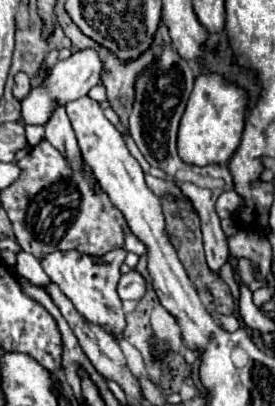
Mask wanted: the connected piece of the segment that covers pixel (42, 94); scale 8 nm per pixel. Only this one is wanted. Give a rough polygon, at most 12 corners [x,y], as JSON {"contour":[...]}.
{"contour":[[94,48],[58,62],[22,100],[24,124],[46,124],[58,104],[100,82]]}

